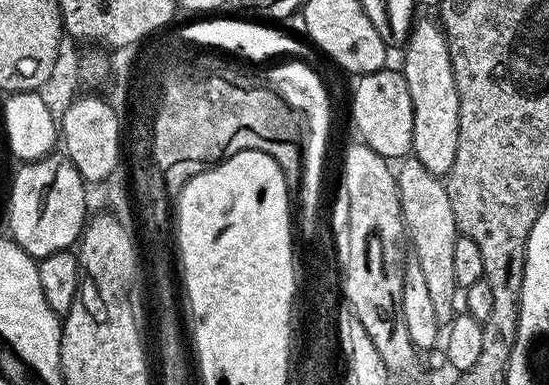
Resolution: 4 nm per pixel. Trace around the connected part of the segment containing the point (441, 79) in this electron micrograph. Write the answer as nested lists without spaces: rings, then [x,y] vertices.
[[[419,18],[410,33],[404,54],[406,60],[402,63],[400,74],[408,81],[408,93],[412,93],[412,113],[415,114],[412,155],[433,175],[445,177],[456,161],[460,117],[460,97],[452,69],[450,43],[445,31],[435,20],[433,23],[430,19]]]

